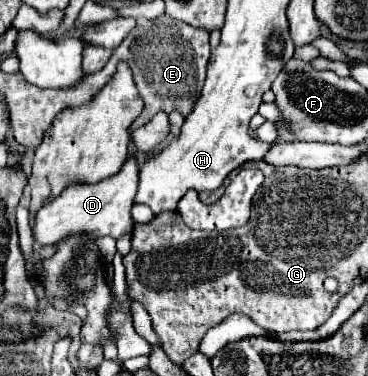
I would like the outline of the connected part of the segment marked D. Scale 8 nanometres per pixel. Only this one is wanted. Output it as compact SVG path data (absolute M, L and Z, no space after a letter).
M129 156L123 164L121 172L101 180L97 184L69 184L53 202L43 204L35 214L33 222L33 240L41 246L55 246L57 242L79 236L113 236L119 238L131 228L131 206L137 194L137 180L139 180L139 162L135 156Z

